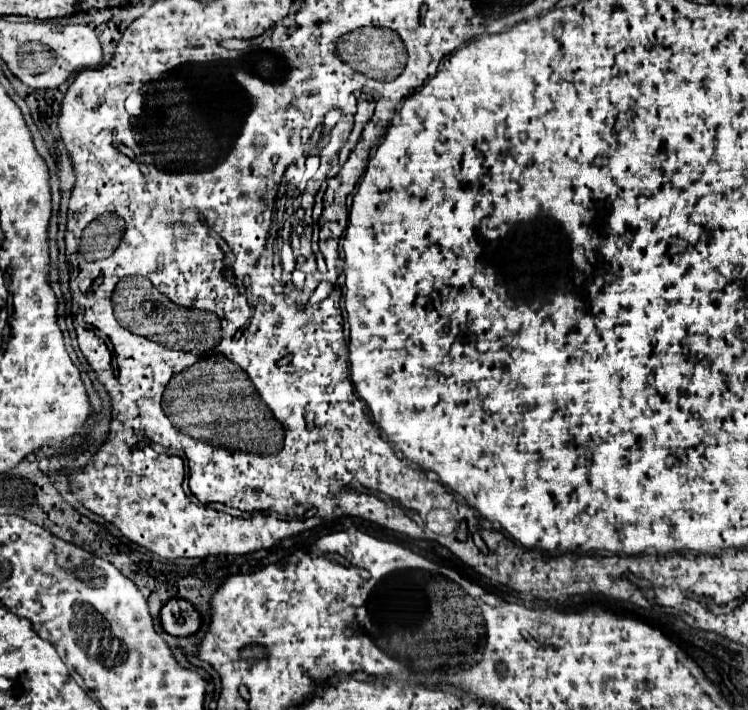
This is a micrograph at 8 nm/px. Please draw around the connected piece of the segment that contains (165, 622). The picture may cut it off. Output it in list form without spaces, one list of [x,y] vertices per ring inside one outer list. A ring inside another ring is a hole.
[[[169,599],[161,607],[161,627],[169,635],[193,635],[201,625],[201,617],[197,609],[185,599]]]

